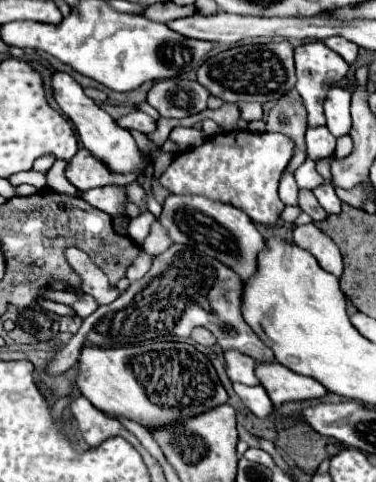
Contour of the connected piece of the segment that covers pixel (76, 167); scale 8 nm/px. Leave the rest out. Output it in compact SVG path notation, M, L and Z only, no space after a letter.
M79 149L75 157L67 165L67 179L79 189L93 189L103 185L127 185L133 177L117 177L115 173L109 173L105 165L101 165L87 149Z

